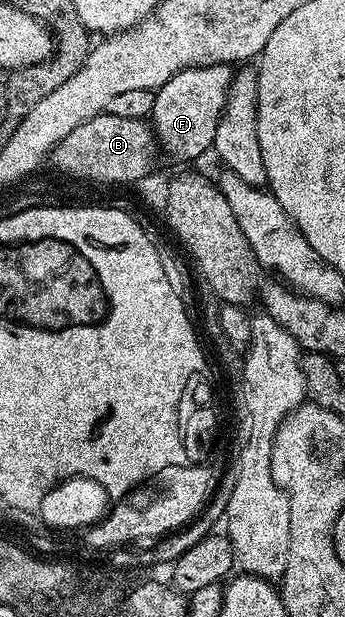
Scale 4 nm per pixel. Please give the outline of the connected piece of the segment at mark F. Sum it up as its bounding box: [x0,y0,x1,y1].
[149,64,233,157]

